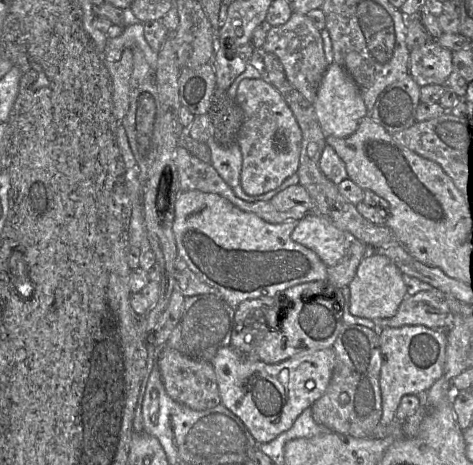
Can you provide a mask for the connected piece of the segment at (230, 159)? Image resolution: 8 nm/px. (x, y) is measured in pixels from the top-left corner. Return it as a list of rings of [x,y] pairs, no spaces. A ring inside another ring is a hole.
[[[213,139],[207,143],[211,151],[211,164],[217,170],[222,179],[232,188],[235,195],[245,201],[270,201],[279,192],[291,185],[300,184],[297,173],[287,178],[278,188],[262,195],[248,195],[241,185],[242,153],[239,143],[230,148],[222,148]]]

